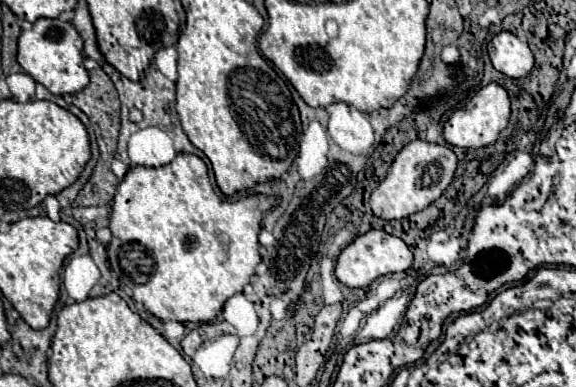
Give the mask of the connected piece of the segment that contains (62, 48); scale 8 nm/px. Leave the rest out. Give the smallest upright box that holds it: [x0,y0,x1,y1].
[17,19,89,95]

